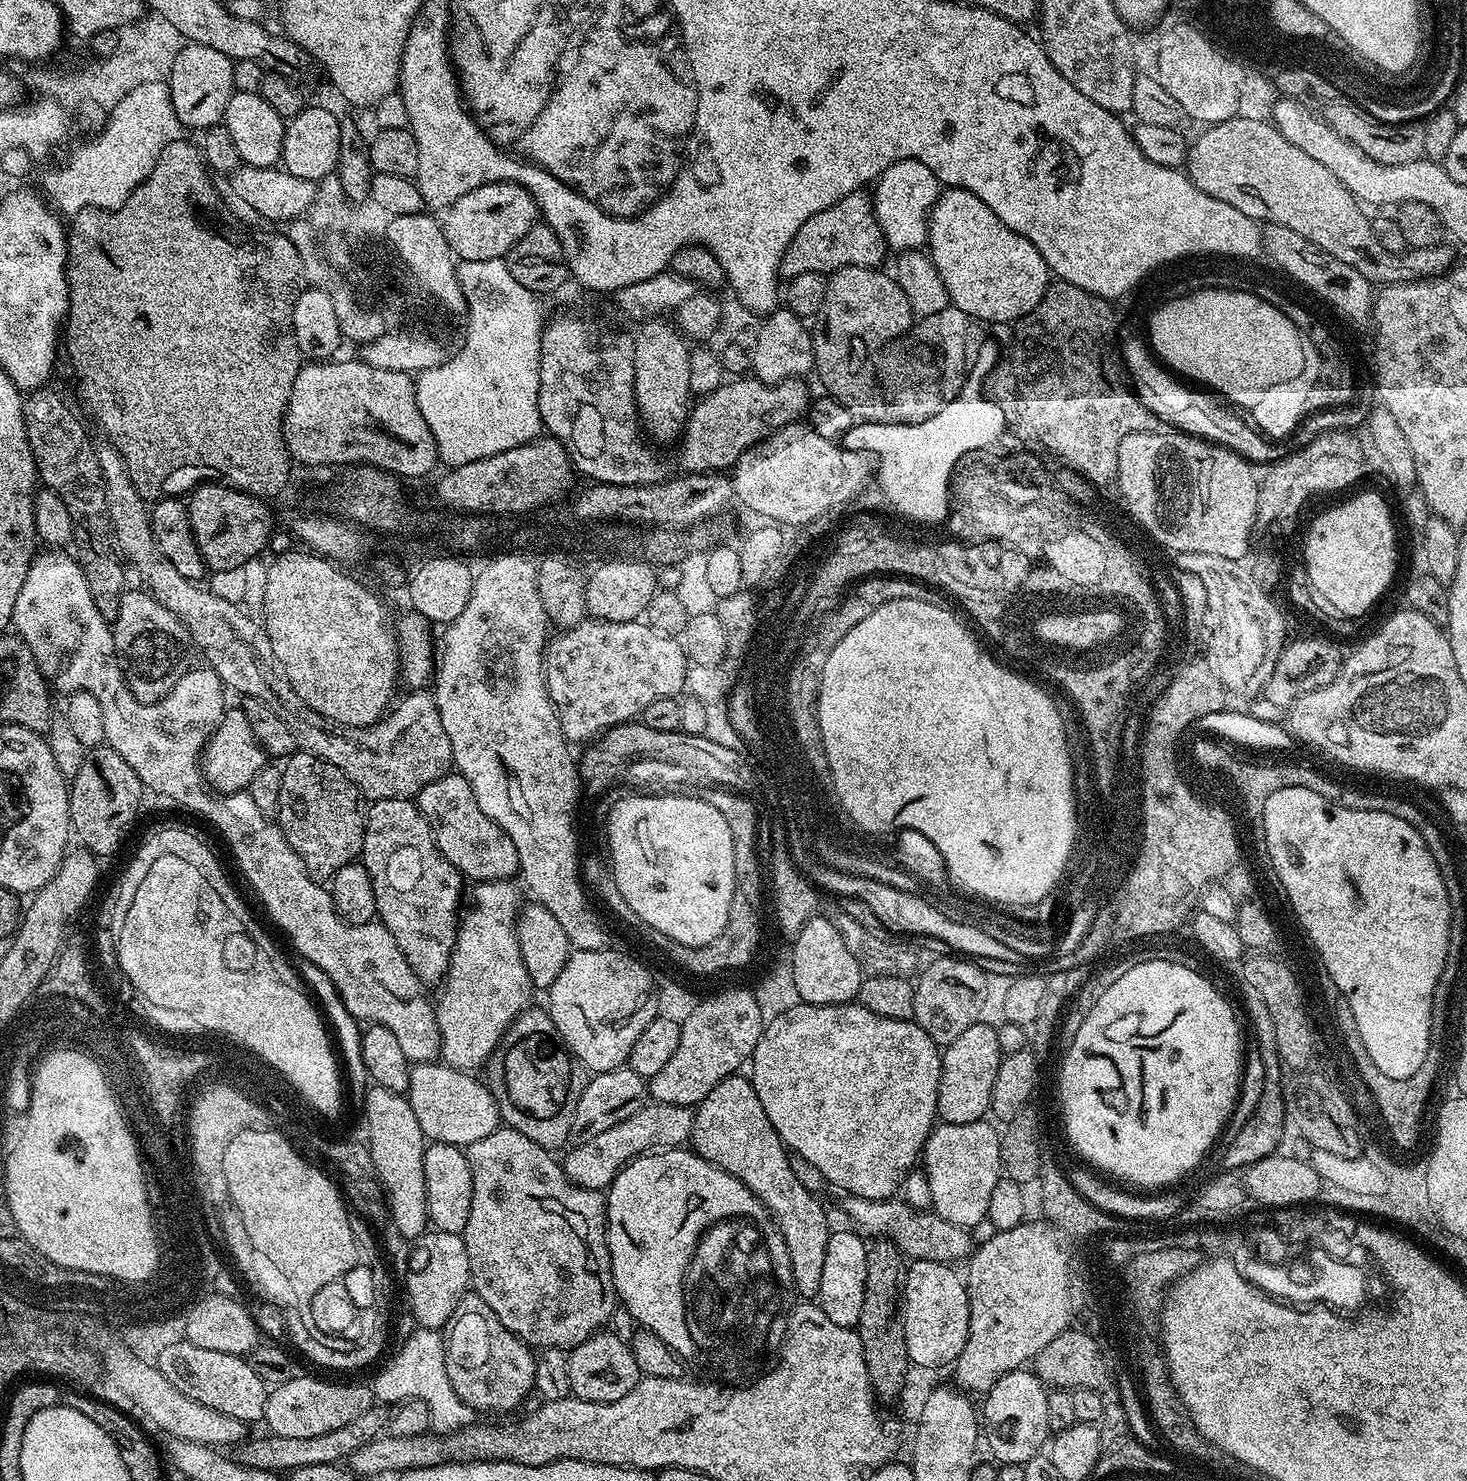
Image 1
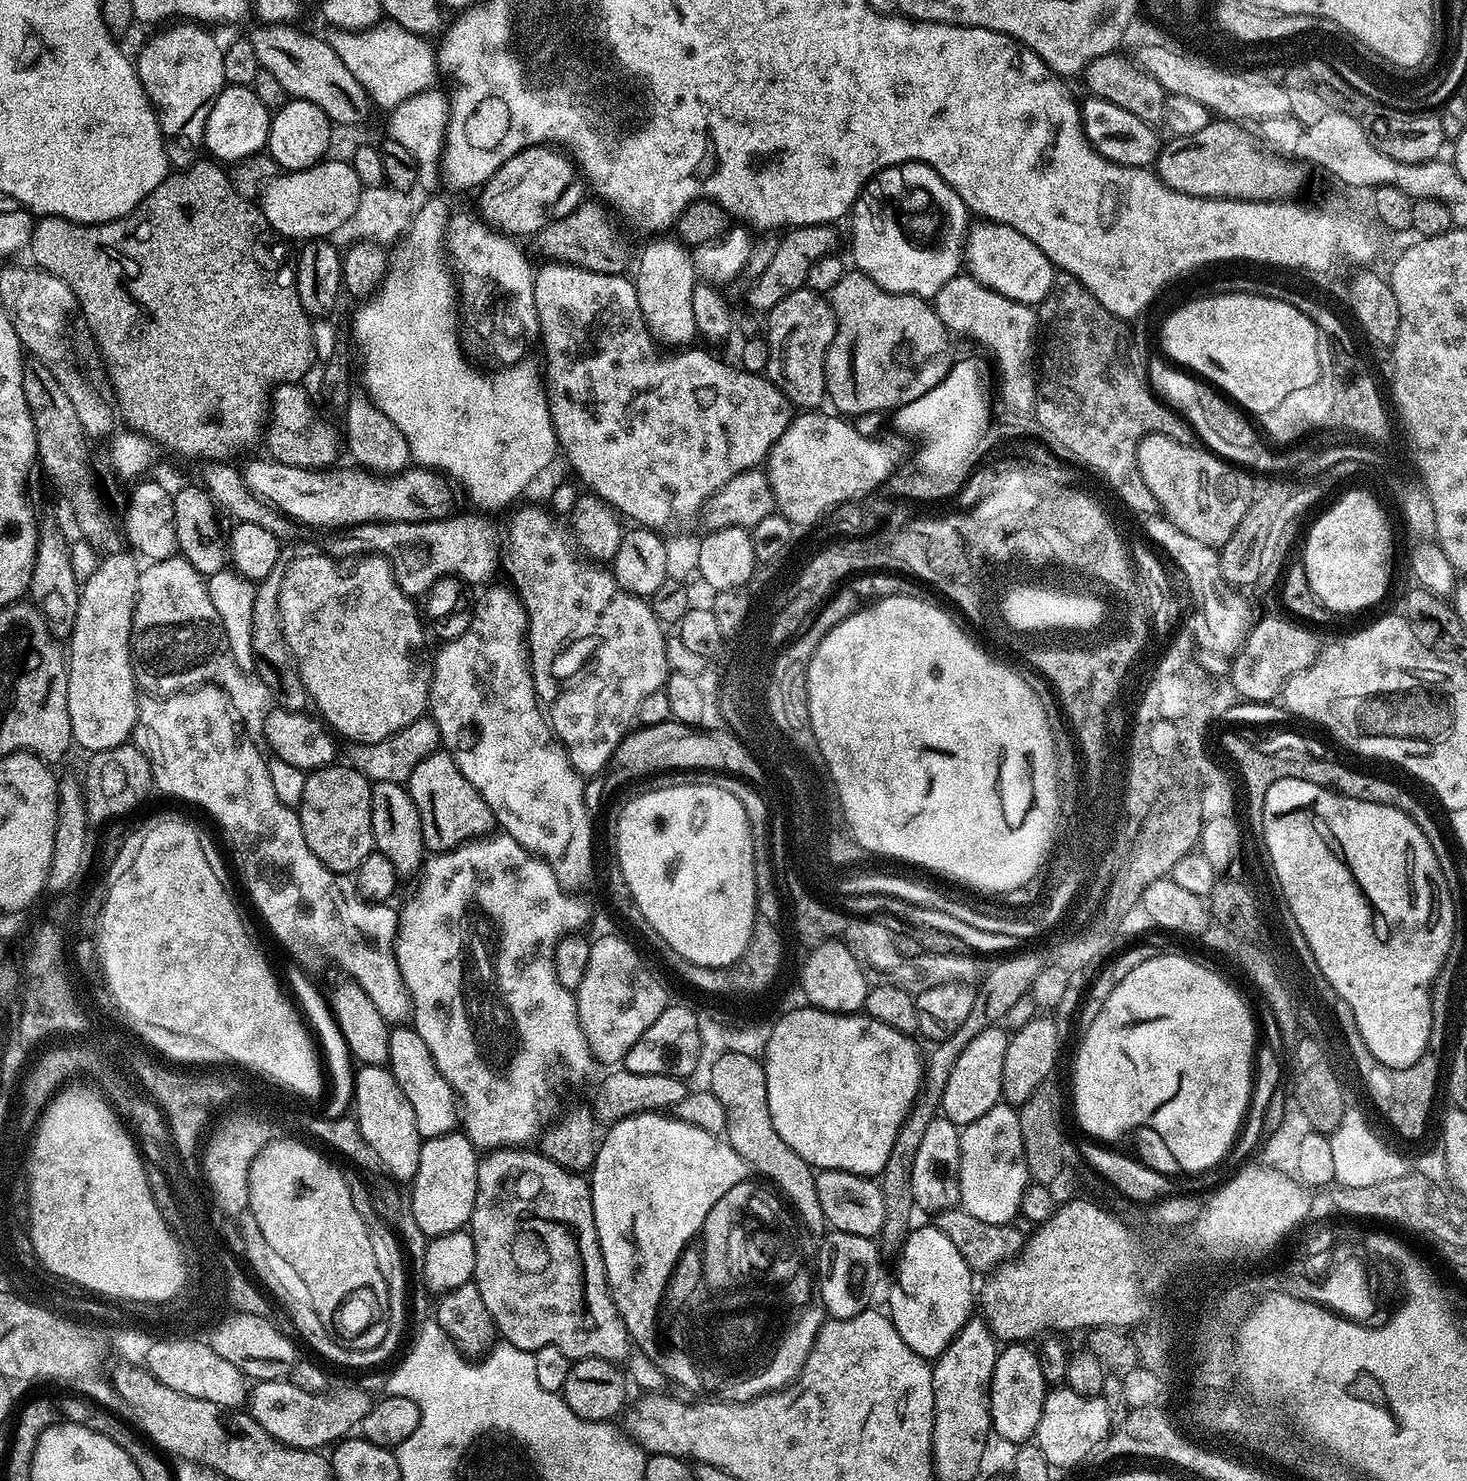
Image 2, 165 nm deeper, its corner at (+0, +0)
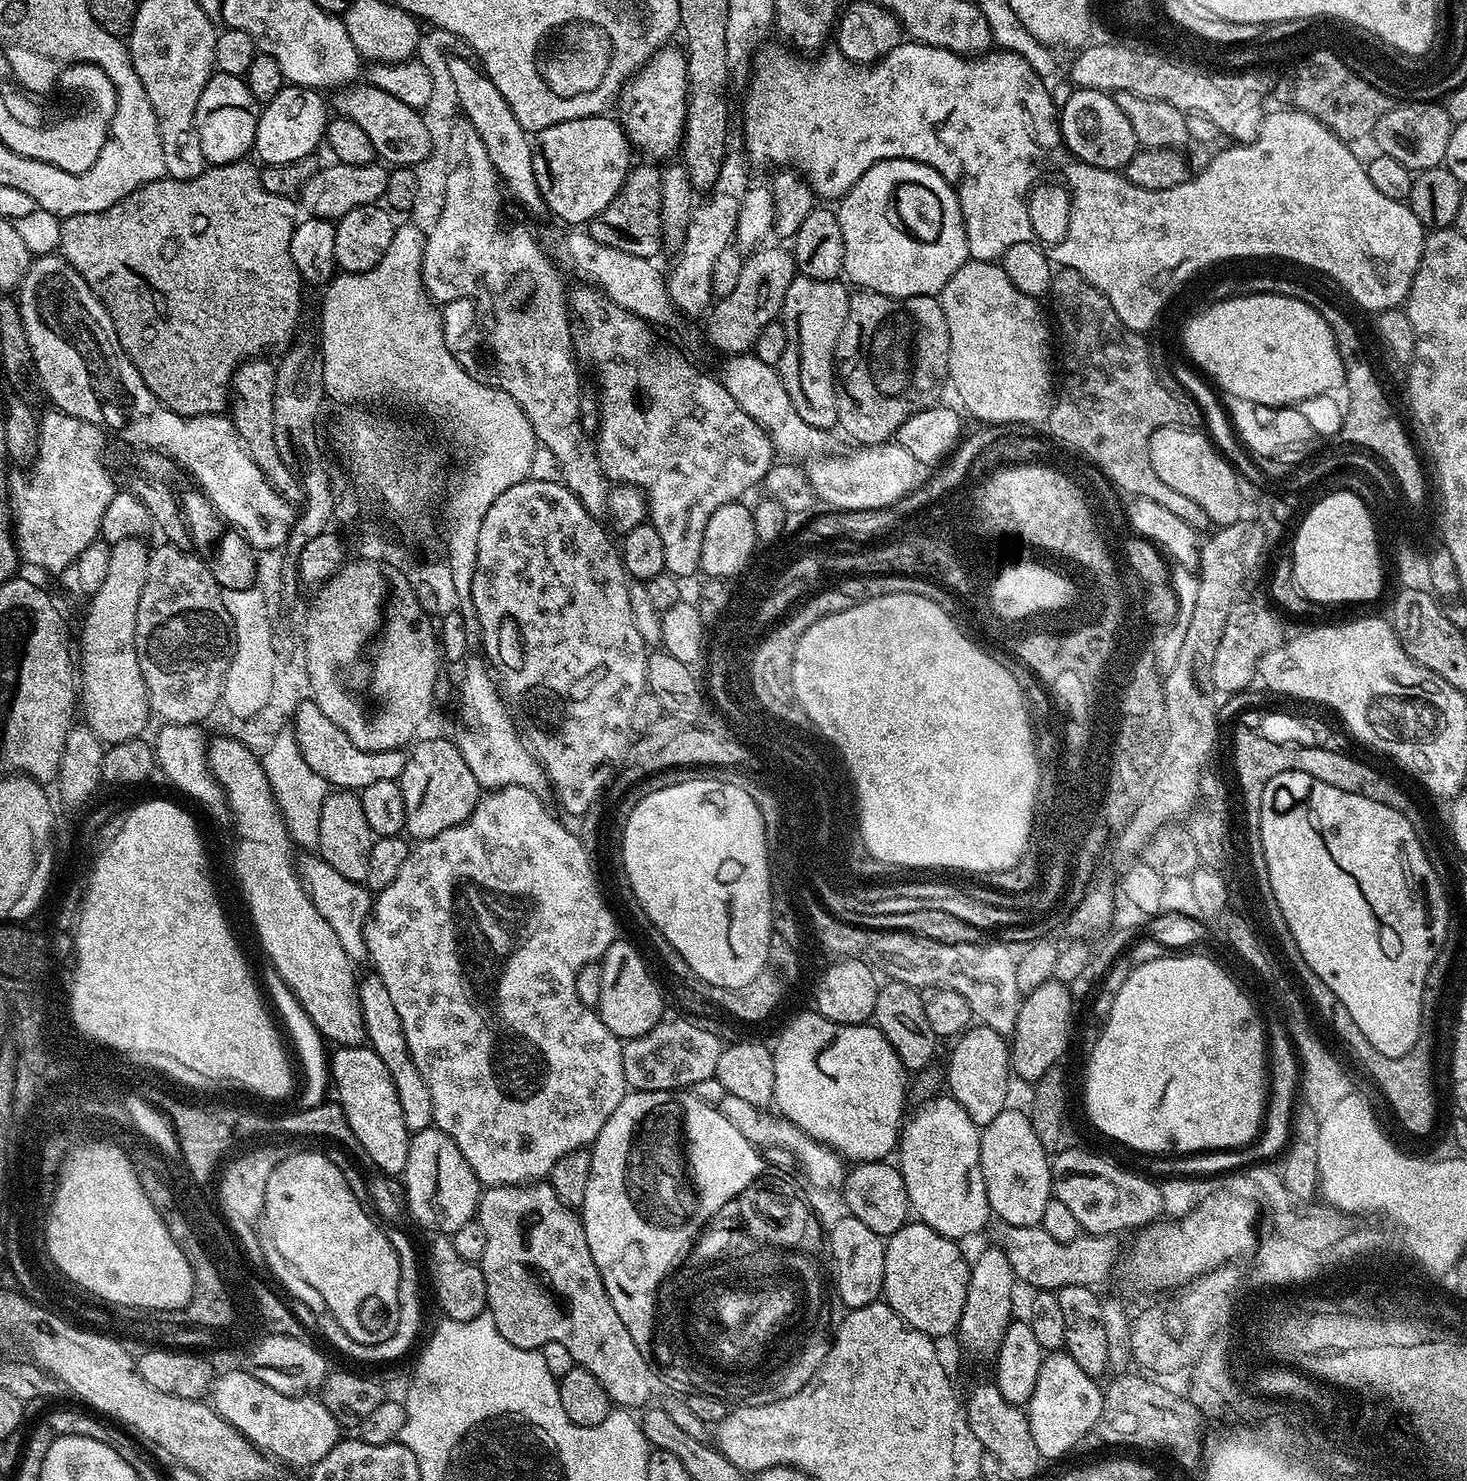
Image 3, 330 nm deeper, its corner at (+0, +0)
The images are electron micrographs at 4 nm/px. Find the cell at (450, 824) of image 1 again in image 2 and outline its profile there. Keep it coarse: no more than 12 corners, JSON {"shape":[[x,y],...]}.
{"shape":[[446,750],[406,787],[429,853],[493,831],[482,794]]}

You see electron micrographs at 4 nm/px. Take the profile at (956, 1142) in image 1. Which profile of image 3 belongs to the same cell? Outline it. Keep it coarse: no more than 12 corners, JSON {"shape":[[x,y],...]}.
{"shape":[[1005,1108],[980,1133],[988,1204],[1035,1228],[1052,1161],[1027,1111]]}

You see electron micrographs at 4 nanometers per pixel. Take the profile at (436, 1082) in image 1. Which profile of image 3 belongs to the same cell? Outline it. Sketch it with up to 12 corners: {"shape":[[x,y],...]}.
{"shape":[[380,975],[356,989],[367,1047],[382,1058],[409,1133],[433,1127],[430,1090],[410,1058]]}

